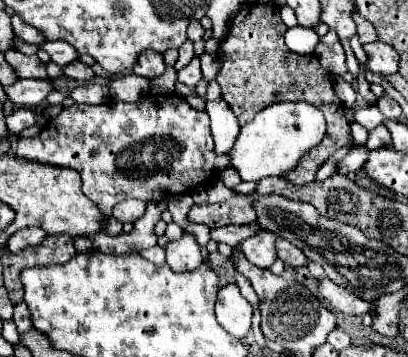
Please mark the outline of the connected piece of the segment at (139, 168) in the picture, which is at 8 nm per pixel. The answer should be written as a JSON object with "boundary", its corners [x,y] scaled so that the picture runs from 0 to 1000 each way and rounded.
{"boundary":[[[422,263],[422,275],[387,275],[387,269],[348,269],[343,280],[333,286],[304,286],[304,280],[284,280],[284,275],[270,275],[260,280],[255,291],[240,291],[240,297],[221,297],[221,291],[176,291],[172,303],[157,303],[137,331],[127,331],[93,381],[83,387],[44,387],[44,403],[39,403],[39,437],[49,443],[64,443],[64,448],[93,448],[93,454],[108,454],[108,459],[132,459],[132,465],[172,465],[181,471],[186,482],[196,482],[201,493],[201,538],[225,560],[235,566],[240,588],[255,599],[255,605],[270,605],[275,599],[275,583],[289,571],[289,566],[304,566],[314,555],[333,555],[333,560],[353,560],[353,566],[387,566],[387,560],[417,560],[426,549],[441,549],[441,543],[461,543],[471,527],[480,521],[500,521],[515,510],[515,493],[525,499],[525,482],[529,476],[549,476],[559,465],[559,437],[529,437],[525,426],[525,392],[520,392],[520,375],[515,375],[515,336],[510,336],[510,319],[505,314],[480,314],[461,286],[456,275],[446,269],[431,269]]]}

